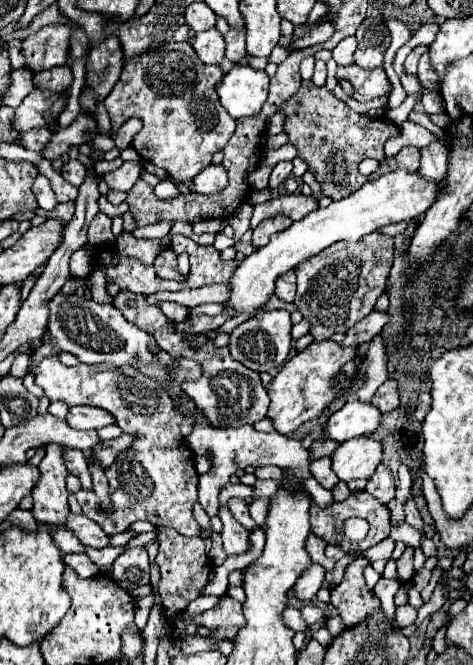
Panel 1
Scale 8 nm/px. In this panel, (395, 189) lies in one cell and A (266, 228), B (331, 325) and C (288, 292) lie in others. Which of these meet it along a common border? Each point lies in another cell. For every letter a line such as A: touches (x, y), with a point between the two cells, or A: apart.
A: touches (275, 233)
B: touches (335, 243)
C: touches (278, 277)

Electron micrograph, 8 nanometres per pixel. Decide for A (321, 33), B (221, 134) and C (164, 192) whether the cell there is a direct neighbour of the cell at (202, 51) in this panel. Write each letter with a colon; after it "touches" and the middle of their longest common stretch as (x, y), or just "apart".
A: apart
B: touches (200, 58)
C: apart

